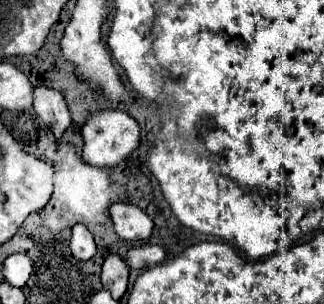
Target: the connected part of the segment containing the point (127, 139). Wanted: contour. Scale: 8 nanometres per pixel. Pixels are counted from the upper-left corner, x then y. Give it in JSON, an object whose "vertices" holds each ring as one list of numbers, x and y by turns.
{"vertices":[[106,109,106,111,92,113,88,117,86,125,82,127,82,137,84,137,84,151,82,151,84,161,94,167,112,169,118,167,124,159,132,155,132,151,140,147,140,125,124,111]]}

